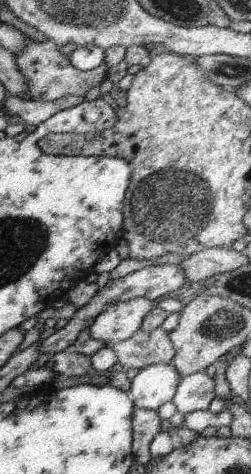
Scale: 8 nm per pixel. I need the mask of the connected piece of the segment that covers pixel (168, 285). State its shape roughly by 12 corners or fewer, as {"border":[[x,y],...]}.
{"border":[[178,265],[144,266],[109,280],[64,327],[37,347],[54,354],[75,343],[96,316],[116,303],[178,290]]}

